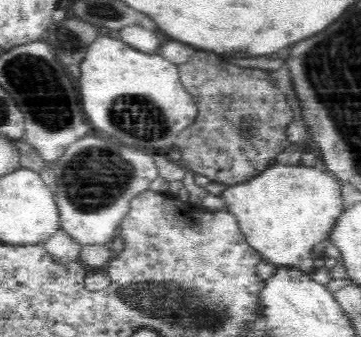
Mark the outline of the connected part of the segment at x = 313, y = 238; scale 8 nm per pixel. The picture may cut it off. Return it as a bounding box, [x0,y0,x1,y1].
[220,161,344,274]

